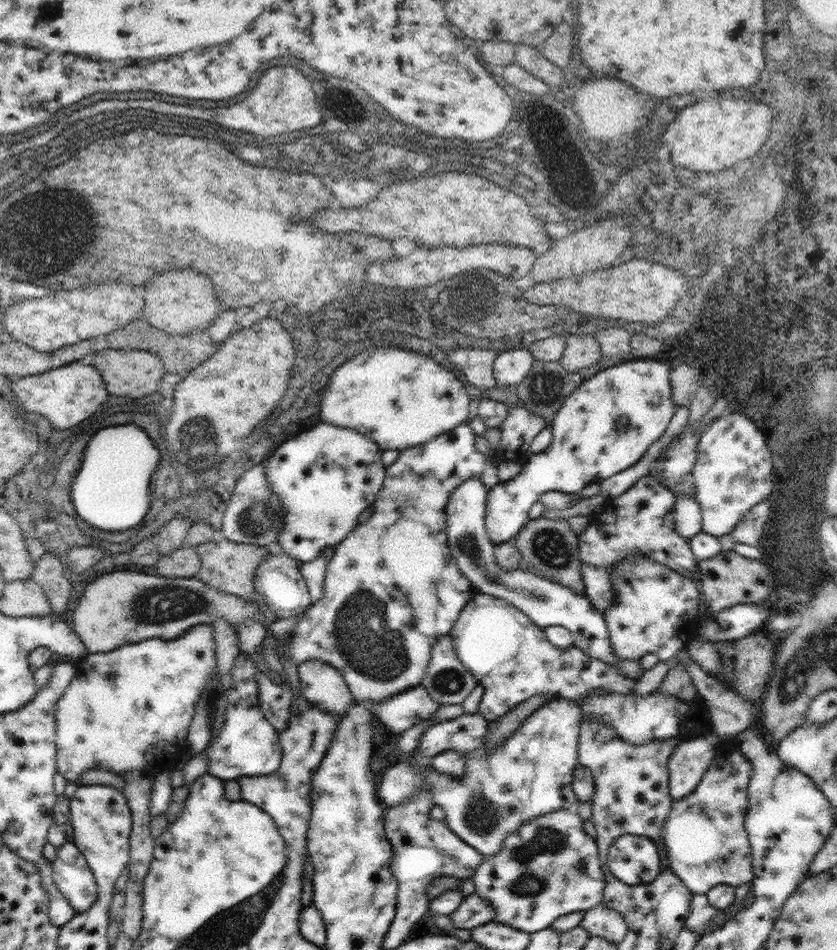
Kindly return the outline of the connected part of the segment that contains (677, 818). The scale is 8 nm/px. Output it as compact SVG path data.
M719 752L695 790L681 800L673 800L667 818L663 820L661 840L667 850L669 868L687 886L691 894L707 894L715 886L743 886L753 880L751 846L743 828L747 812L747 784L751 764L739 752L733 754L733 774L727 752Z

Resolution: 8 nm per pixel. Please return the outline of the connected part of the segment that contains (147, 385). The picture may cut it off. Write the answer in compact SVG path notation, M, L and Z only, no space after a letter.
M103 350L103 352L95 352L95 358L91 364L99 370L109 394L127 396L127 398L143 398L143 396L157 392L157 382L165 376L163 358L159 358L157 354L151 354L147 350Z

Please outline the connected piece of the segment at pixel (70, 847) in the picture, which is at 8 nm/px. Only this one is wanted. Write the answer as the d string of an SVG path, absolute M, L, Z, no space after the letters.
M67 840L63 846L57 848L51 868L53 868L53 882L55 882L57 890L67 898L67 902L75 908L75 912L85 914L87 910L91 910L99 892L97 892L97 882L93 878L93 872L89 868L85 856L79 852L79 848Z

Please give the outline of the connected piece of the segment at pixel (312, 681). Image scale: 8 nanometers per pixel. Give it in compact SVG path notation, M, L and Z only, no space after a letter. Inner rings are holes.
M305 660L297 664L299 692L307 704L335 720L335 726L343 722L351 704L357 704L347 690L341 672L323 660Z

